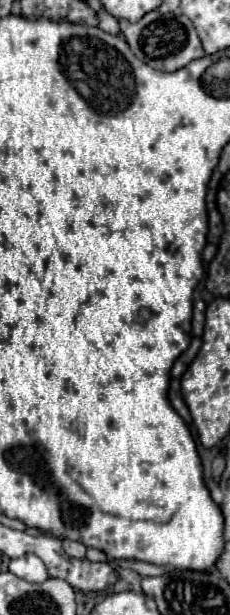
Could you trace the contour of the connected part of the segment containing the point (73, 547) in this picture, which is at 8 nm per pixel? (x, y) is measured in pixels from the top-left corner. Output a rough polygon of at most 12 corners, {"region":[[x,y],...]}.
{"region":[[63,539],[63,549],[71,557],[85,557],[83,543]]}

